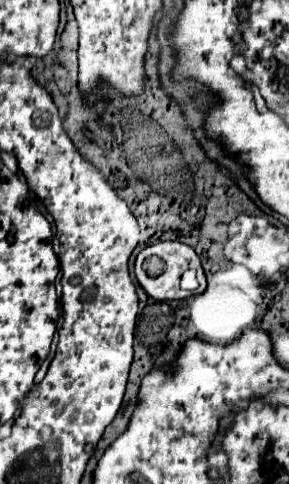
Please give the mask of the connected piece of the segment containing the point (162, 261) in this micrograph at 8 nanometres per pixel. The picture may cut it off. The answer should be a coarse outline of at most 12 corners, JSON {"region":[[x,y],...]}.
{"region":[[157,242],[137,254],[139,286],[159,302],[183,300],[189,268],[201,270],[195,250]]}

